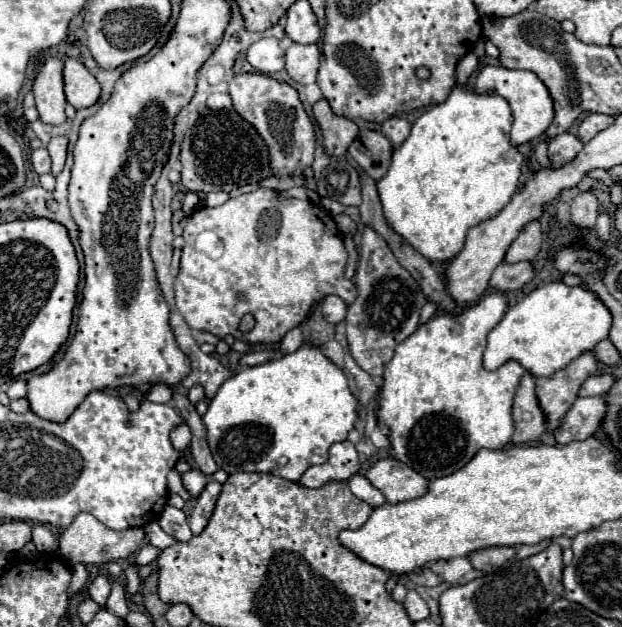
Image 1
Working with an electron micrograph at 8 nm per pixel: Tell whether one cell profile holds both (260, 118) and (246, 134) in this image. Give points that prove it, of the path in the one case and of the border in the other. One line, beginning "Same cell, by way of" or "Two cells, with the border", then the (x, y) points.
Two cells, with the border (234, 110), (238, 112), (238, 115), (244, 121), (251, 123), (252, 127), (256, 128), (264, 143), (269, 147), (269, 166), (271, 167), (272, 176)

